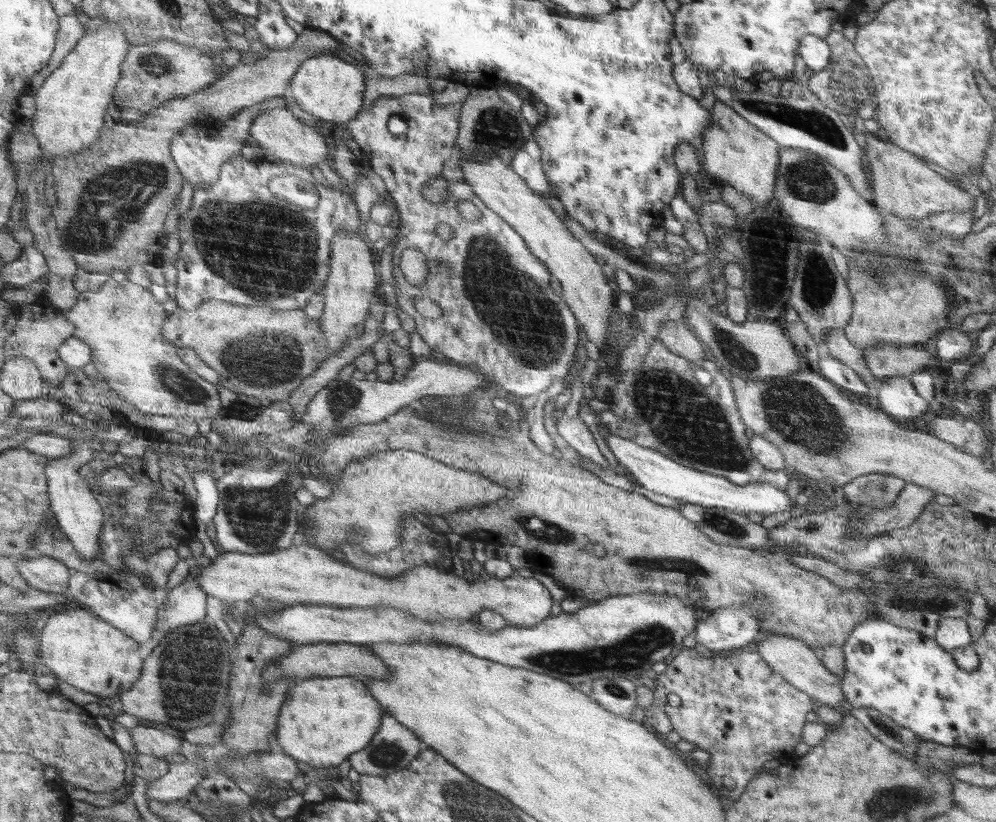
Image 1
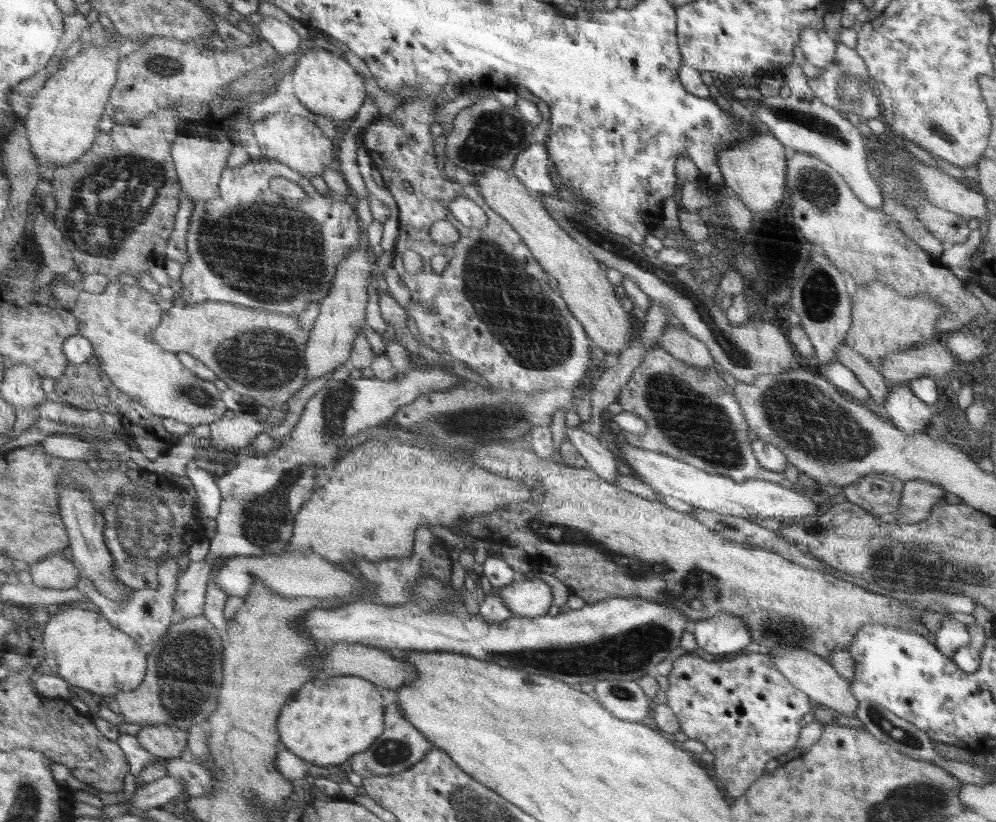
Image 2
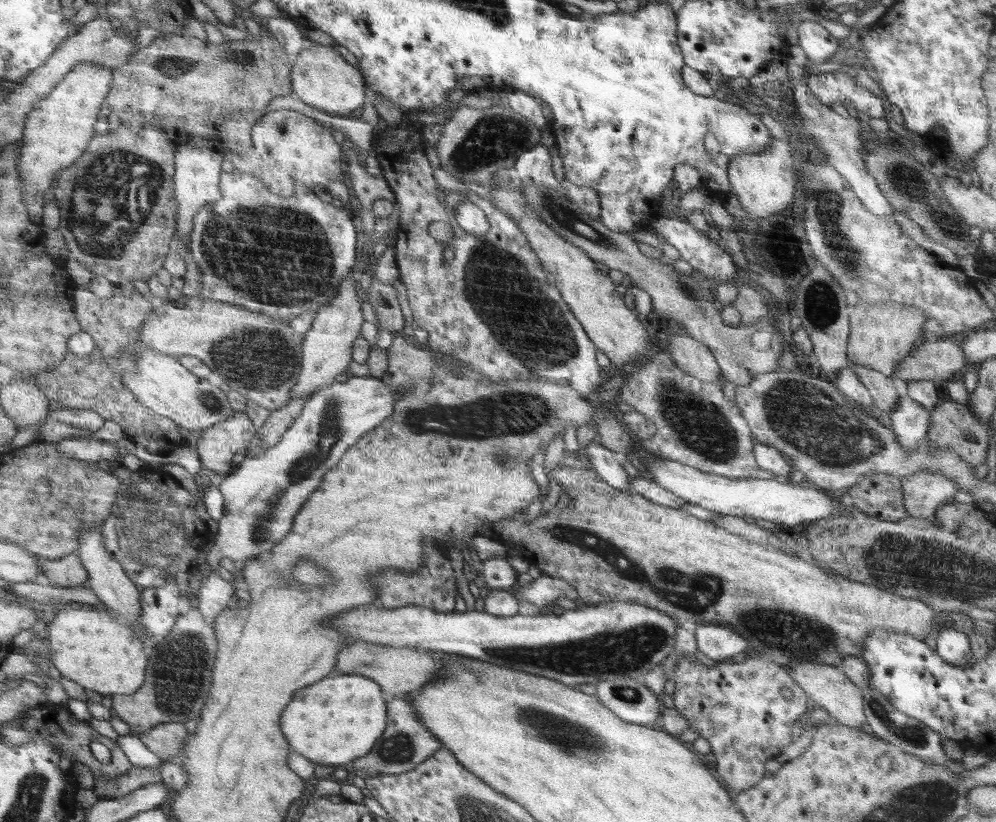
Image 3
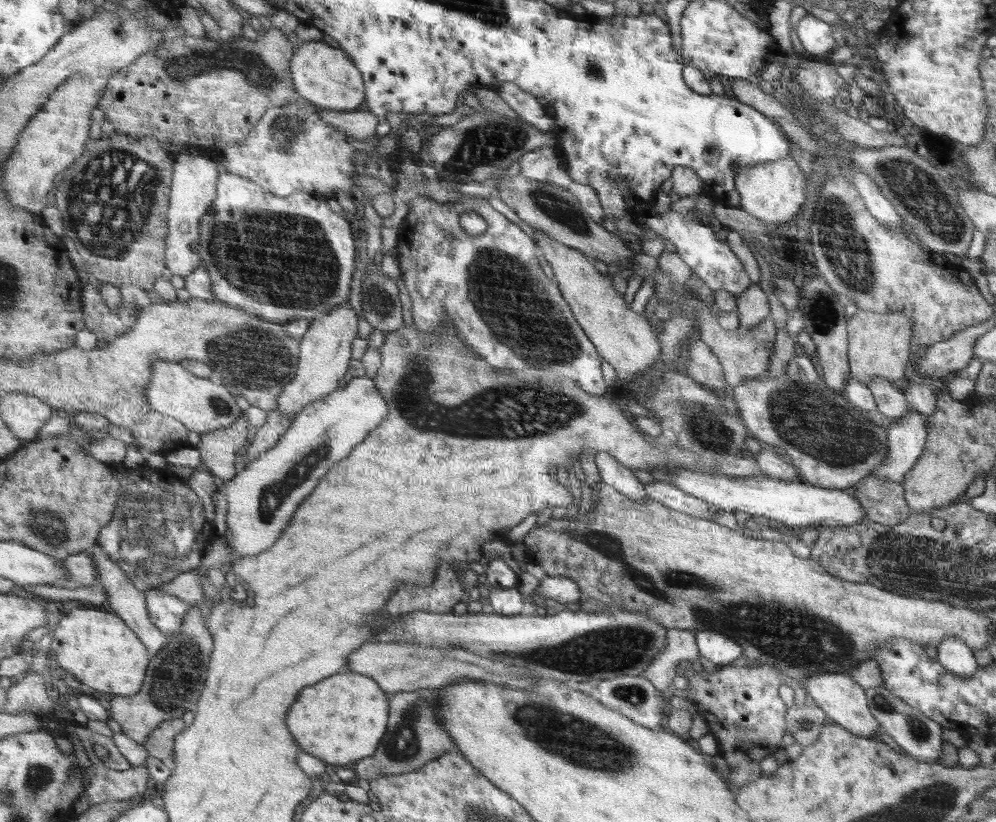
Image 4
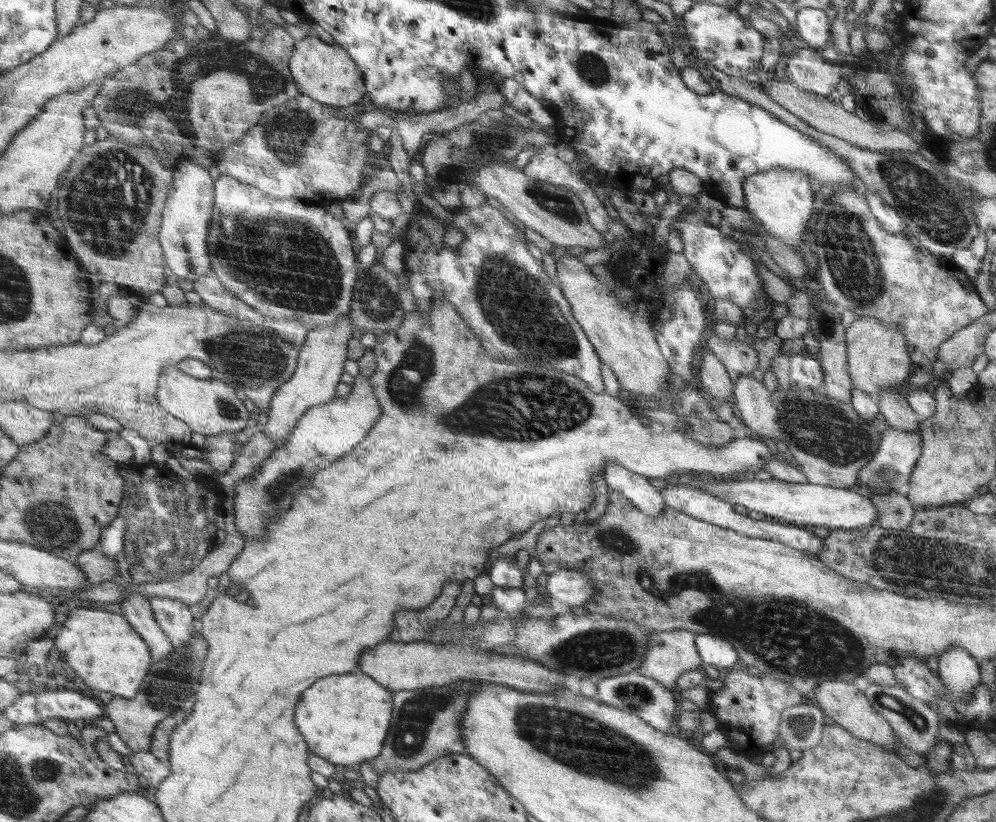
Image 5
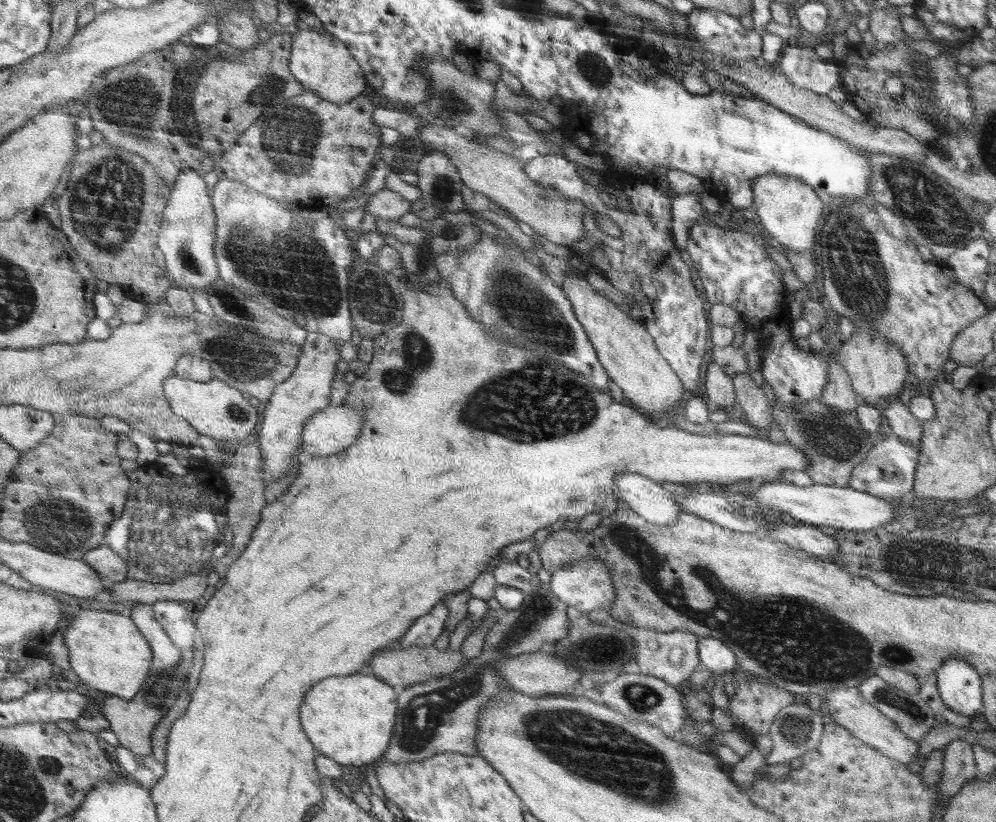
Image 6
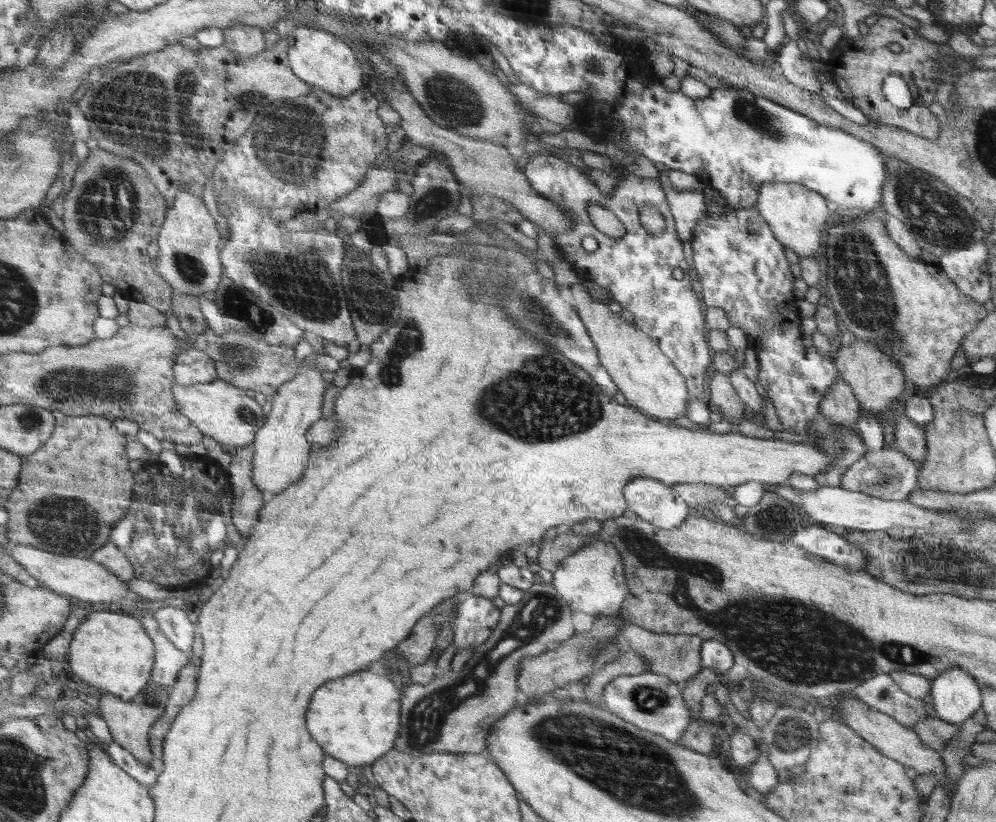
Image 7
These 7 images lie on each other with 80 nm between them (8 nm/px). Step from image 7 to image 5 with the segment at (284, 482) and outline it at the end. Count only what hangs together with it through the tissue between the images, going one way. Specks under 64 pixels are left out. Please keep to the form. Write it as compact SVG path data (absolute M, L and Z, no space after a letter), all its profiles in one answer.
M344 315L337 320L335 325L317 326L314 330L308 330L306 340L300 347L300 360L297 361L296 372L277 390L271 407L268 410L268 421L262 427L267 435L275 442L275 450L281 447L300 418L315 406L326 404L334 398L336 386L340 382L344 362L348 358L348 340L352 336L349 315Z

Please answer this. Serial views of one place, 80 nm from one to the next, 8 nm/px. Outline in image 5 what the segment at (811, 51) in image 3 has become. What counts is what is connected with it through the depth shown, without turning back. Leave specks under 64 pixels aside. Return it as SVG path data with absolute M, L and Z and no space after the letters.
M816 8L800 9L797 12L797 25L797 35L800 35L810 49L821 51L826 47L830 38L830 24L826 12Z

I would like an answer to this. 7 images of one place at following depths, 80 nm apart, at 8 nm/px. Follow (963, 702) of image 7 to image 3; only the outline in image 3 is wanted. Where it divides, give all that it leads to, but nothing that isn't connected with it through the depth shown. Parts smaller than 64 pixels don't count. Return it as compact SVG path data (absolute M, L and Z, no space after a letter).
M946 627L937 634L936 652L949 663L953 665L969 668L969 663L964 659L964 656L970 652L971 645L969 644L969 636L952 627Z

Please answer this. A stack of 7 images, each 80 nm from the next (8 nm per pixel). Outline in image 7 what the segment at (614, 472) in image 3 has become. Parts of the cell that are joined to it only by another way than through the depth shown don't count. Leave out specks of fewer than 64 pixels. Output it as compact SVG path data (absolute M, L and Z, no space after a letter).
M649 477L632 478L624 488L628 508L654 526L671 529L690 514L686 501L671 486Z

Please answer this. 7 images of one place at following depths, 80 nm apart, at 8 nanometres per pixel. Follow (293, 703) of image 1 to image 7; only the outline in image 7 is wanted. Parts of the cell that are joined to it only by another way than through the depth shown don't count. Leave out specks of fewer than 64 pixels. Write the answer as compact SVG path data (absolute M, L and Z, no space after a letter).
M362 670L349 677L328 682L314 694L310 710L306 710L306 722L310 722L310 734L318 738L326 754L349 766L370 765L396 746L401 730L400 694L392 680Z

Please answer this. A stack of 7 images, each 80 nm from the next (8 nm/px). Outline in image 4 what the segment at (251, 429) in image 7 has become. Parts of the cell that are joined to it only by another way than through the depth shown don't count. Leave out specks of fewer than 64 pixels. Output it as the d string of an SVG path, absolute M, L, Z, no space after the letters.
M154 361L152 381L144 393L152 410L179 420L186 428L197 433L207 434L234 425L242 418L242 410L236 406L235 398L224 388L224 383L218 385L210 379L194 376L180 362Z

